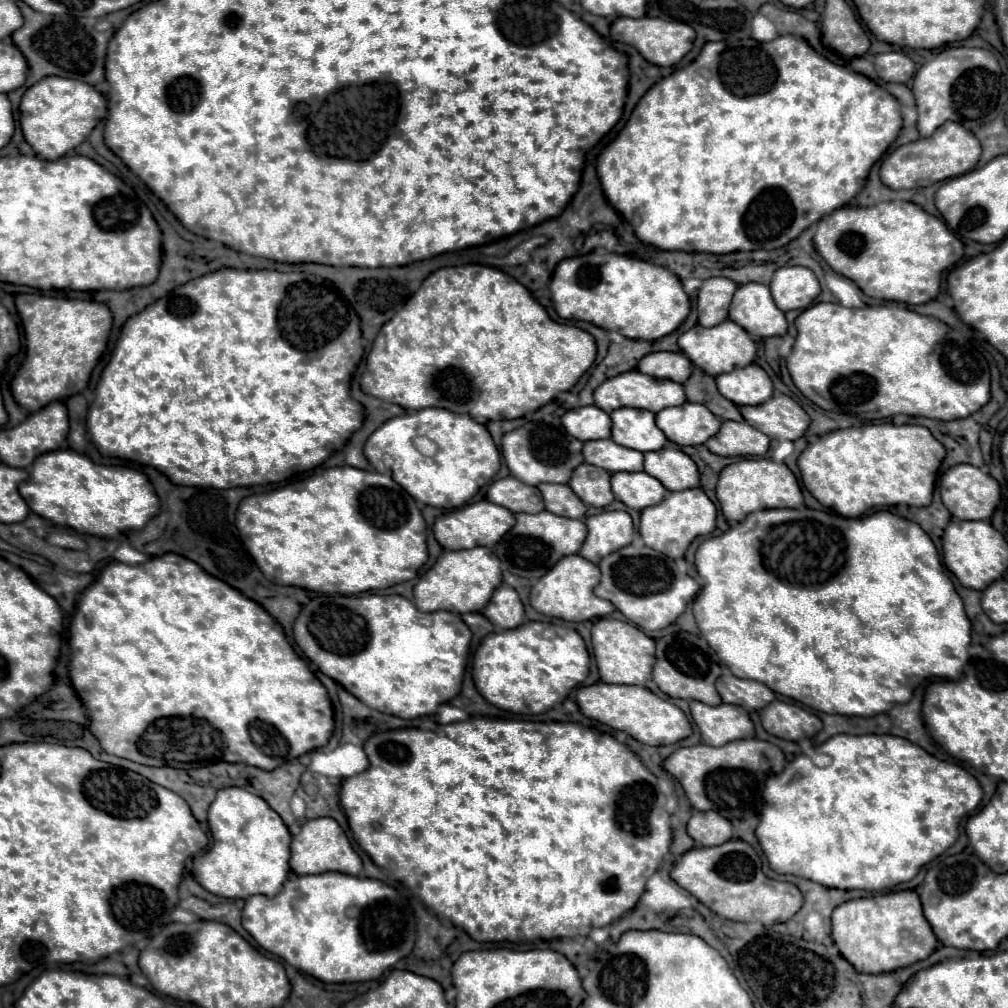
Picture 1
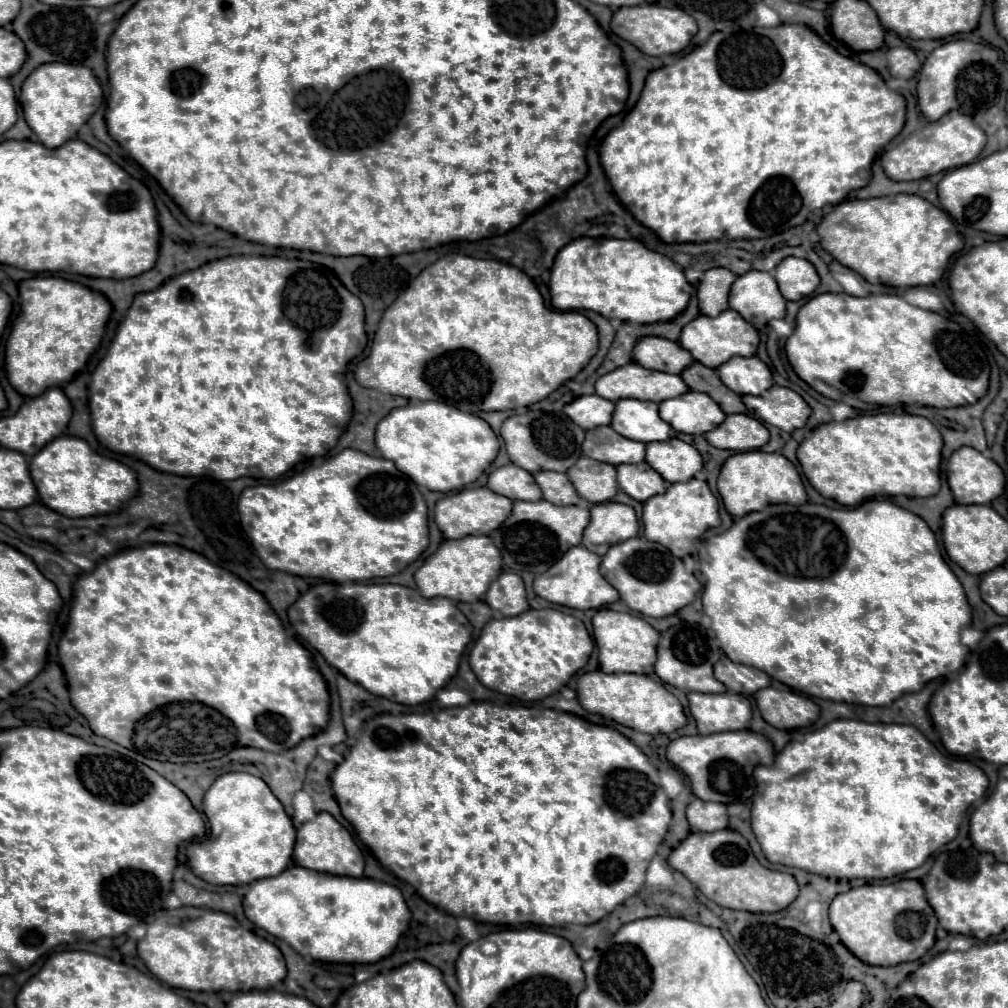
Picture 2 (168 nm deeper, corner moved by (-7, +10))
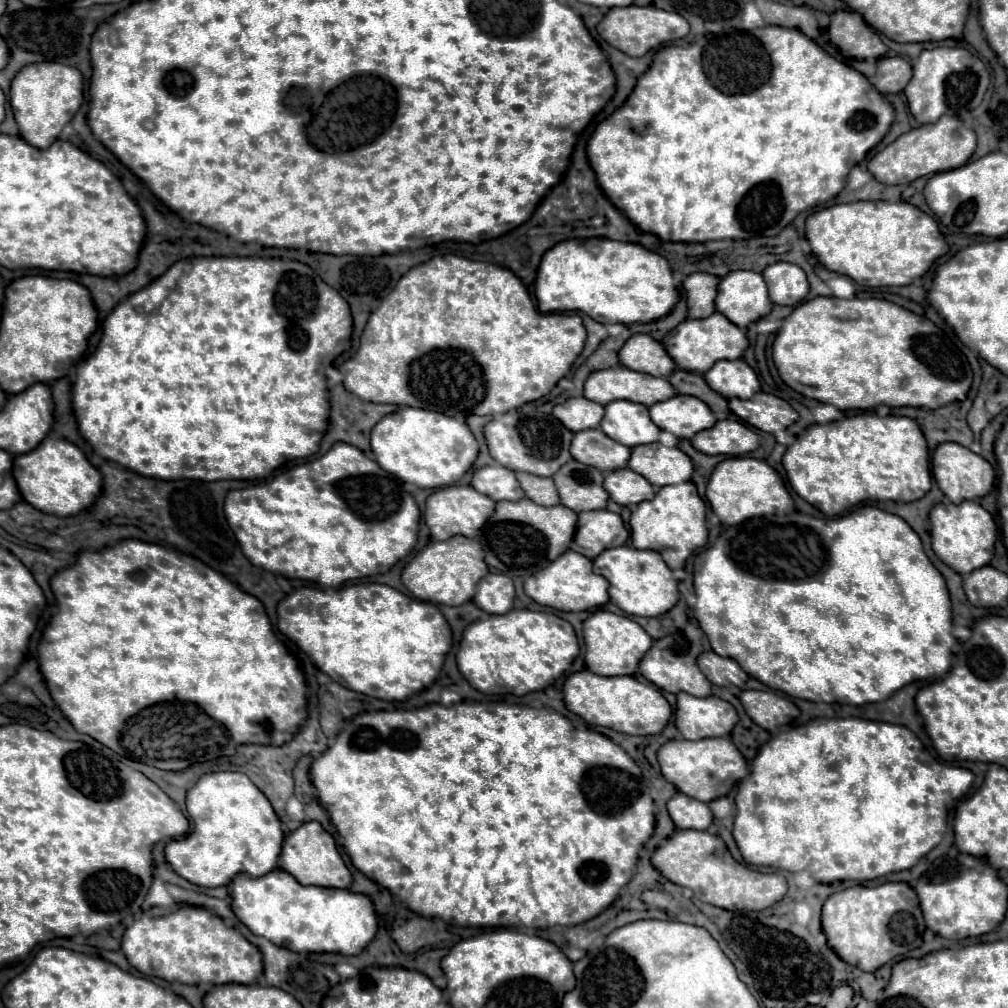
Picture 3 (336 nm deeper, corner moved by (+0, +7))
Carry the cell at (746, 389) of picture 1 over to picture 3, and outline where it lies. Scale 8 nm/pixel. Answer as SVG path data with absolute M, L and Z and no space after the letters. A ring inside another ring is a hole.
M717 361L707 373L707 383L717 393L723 393L723 397L753 397L759 391L759 379L755 371L743 361Z

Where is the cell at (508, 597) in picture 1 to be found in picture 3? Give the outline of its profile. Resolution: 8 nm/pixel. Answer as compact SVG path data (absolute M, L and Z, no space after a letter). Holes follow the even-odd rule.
M489 573L487 577L483 577L483 581L479 581L473 603L487 613L503 615L513 609L513 599L515 599L513 581L507 575Z

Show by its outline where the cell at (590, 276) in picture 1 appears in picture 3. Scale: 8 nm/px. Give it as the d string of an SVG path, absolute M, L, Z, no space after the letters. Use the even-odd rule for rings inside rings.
M603 237L569 239L551 247L535 279L537 307L543 313L583 311L599 323L649 323L665 317L679 301L673 273L665 257L637 243Z

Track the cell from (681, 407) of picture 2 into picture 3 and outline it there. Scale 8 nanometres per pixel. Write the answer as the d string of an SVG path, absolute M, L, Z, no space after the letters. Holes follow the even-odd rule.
M683 395L655 403L653 407L649 407L649 413L659 429L669 431L679 439L691 439L695 433L711 429L717 421L711 409L703 405L703 401Z

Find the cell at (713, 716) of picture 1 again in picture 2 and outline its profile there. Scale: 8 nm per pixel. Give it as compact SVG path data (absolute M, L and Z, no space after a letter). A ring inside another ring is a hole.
M688 694L690 714L696 720L698 734L718 734L726 730L746 730L752 718L750 702L742 694Z

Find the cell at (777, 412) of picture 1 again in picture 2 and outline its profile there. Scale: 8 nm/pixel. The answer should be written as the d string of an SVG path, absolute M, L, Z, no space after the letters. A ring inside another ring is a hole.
M772 386L760 396L742 396L742 402L752 416L756 414L758 420L786 432L802 428L812 414L810 406L794 390L782 386Z

